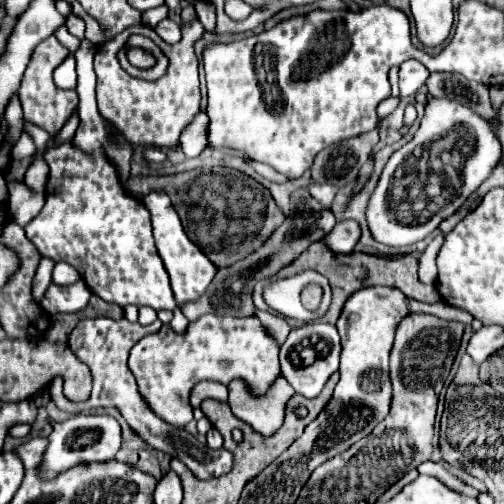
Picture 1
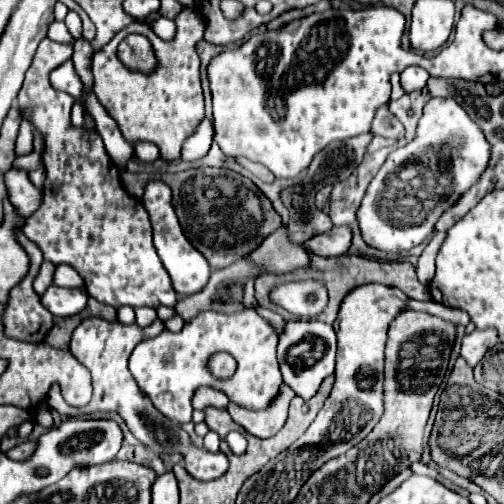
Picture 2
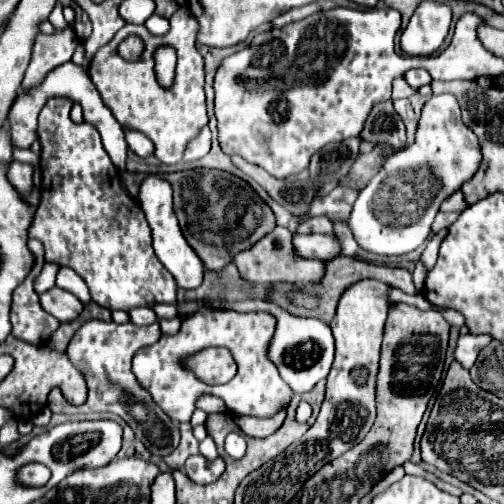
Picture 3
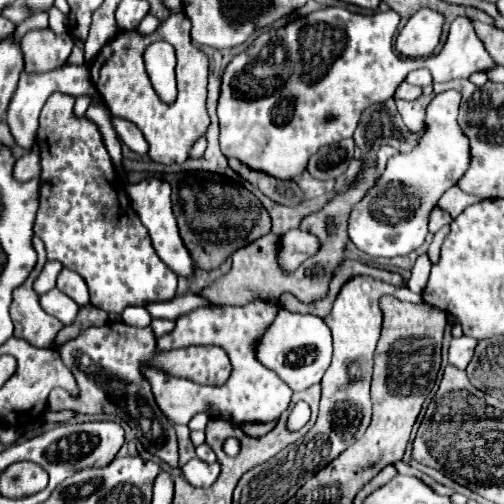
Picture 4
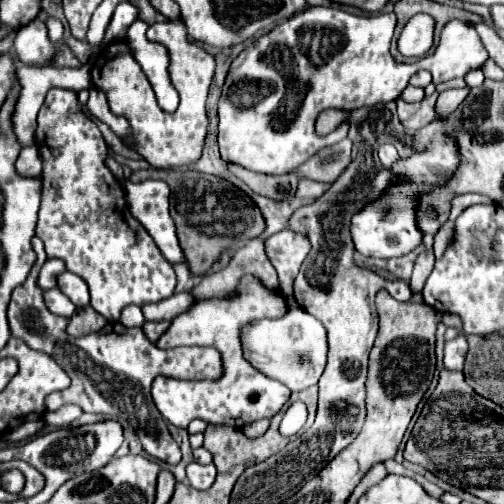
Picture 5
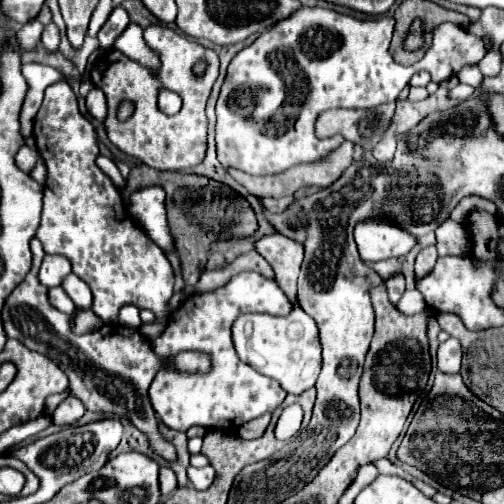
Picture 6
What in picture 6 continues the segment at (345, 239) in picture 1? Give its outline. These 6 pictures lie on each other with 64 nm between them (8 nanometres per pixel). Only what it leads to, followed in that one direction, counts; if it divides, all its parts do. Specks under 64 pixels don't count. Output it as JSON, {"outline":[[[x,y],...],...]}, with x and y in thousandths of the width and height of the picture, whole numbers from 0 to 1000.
{"outline":[[[548,460],[536,468],[520,468],[508,480],[508,492],[548,540],[548,563],[560,571],[560,579],[567,579],[571,595],[587,603],[587,556],[603,512],[603,488]]]}

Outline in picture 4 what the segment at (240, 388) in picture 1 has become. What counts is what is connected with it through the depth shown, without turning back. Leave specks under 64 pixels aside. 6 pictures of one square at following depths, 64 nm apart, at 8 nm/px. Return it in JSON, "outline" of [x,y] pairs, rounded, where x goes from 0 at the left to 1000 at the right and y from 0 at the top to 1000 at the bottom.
{"outline":[[[552,833],[524,837],[524,841],[476,841],[476,849],[480,849],[492,865],[524,865],[524,861],[532,861],[548,841],[552,841]]]}

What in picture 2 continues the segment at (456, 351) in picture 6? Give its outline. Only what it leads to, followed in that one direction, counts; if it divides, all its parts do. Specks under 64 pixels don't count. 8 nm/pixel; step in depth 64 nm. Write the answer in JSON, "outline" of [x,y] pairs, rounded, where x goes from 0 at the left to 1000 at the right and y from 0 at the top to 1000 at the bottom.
{"outline":[[[964,651],[964,655],[940,655],[937,663],[925,663],[921,667],[921,679],[917,679],[917,710],[925,710],[925,718],[933,726],[944,726],[960,702],[980,690],[984,683],[992,683],[992,671],[988,671],[988,659],[980,651]]]}

